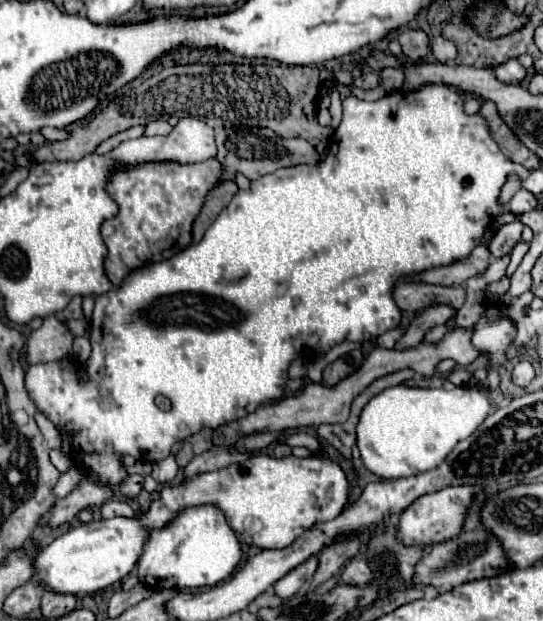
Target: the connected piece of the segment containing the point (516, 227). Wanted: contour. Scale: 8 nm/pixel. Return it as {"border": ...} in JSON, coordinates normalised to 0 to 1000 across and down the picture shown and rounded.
{"border":[[[950,353],[950,356],[943,356],[943,359],[936,359],[936,362],[924,362],[921,369],[917,369],[917,375],[906,382],[906,388],[902,388],[902,404],[906,404],[906,411],[910,414],[928,414],[928,411],[936,411],[943,401],[947,401],[947,395],[958,388],[958,378],[961,378],[961,369],[965,369],[965,362]]]}

